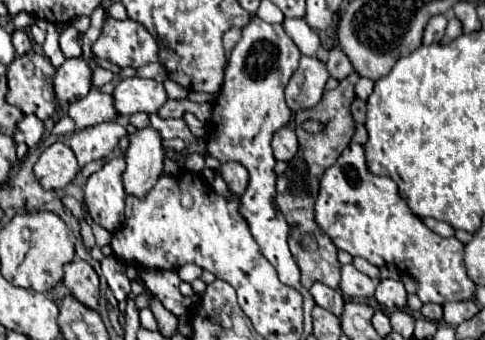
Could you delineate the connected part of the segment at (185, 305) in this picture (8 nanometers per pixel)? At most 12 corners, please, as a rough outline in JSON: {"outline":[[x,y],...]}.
{"outline":[[140,271],[144,285],[176,317],[198,307],[186,299],[174,271]]}

